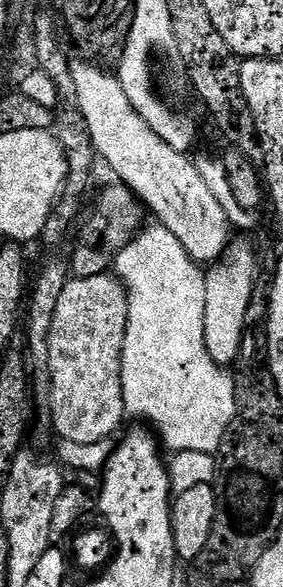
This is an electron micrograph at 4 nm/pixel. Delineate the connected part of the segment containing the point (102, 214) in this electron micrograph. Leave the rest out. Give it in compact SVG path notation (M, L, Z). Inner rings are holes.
M112 184L102 191L101 198L93 205L89 222L81 229L81 238L73 249L73 257L71 256L71 273L74 278L106 276L114 268L123 247L132 243L143 228L141 220L147 217L147 213L141 202L127 186Z

